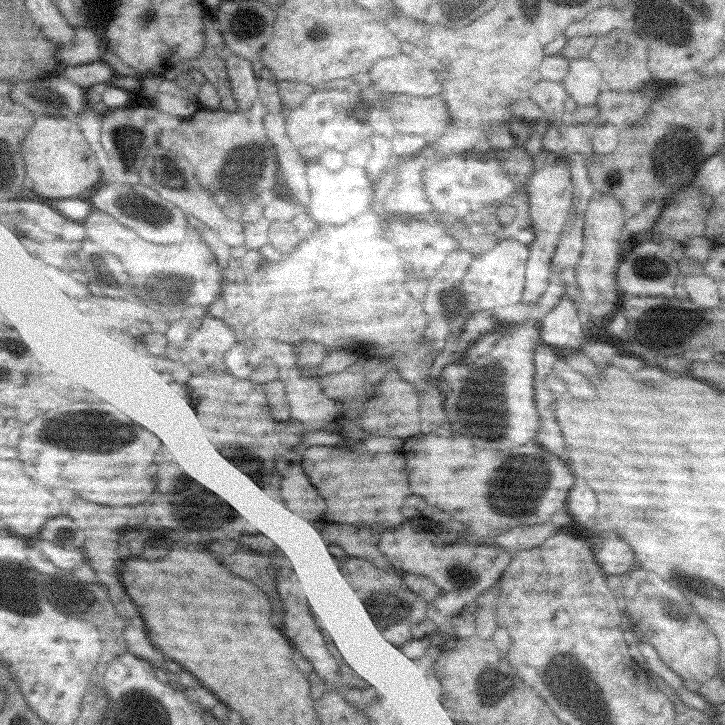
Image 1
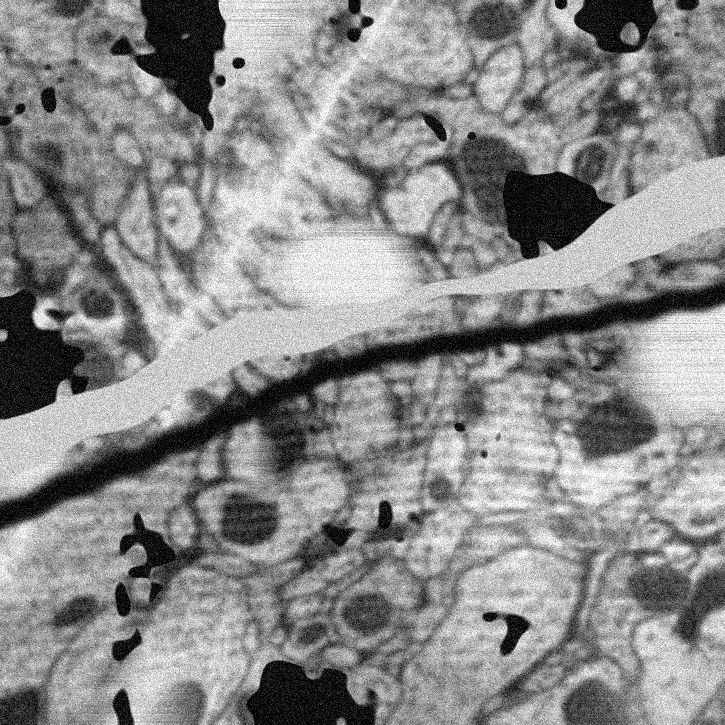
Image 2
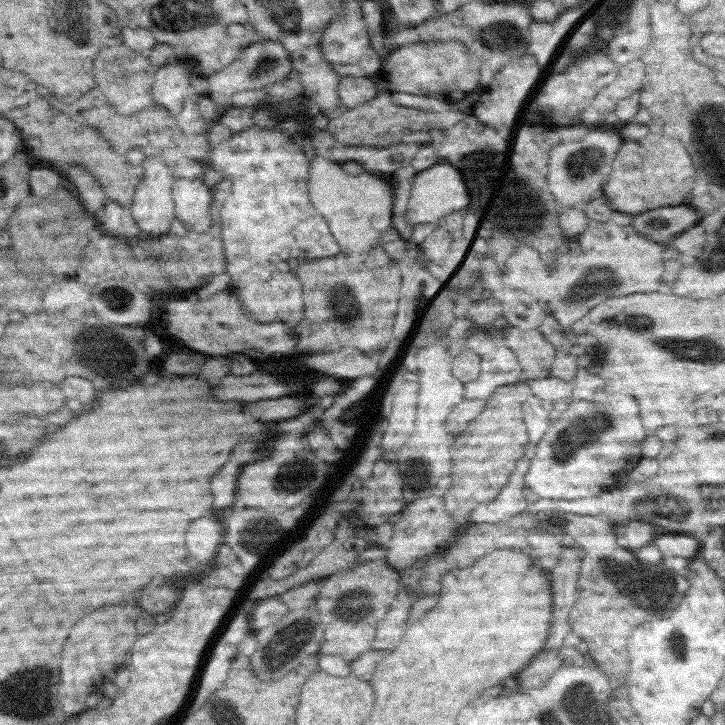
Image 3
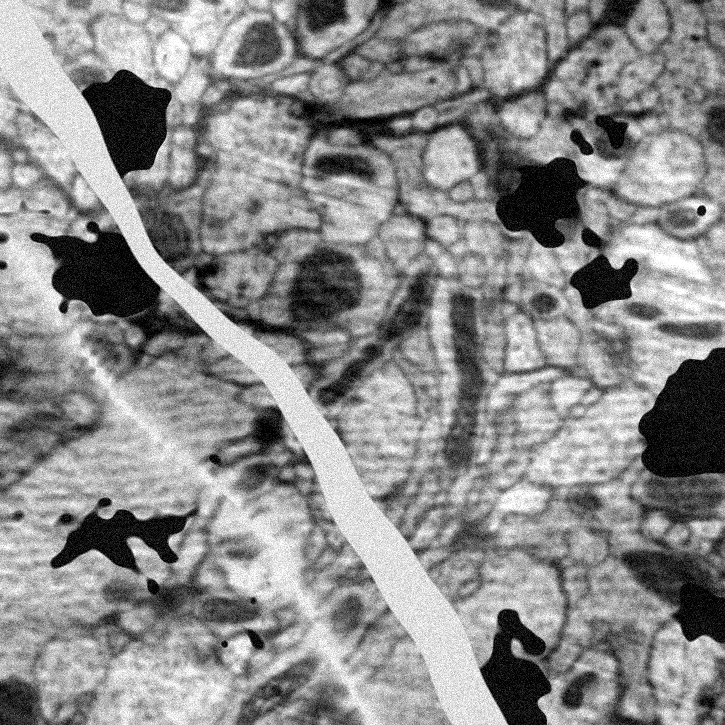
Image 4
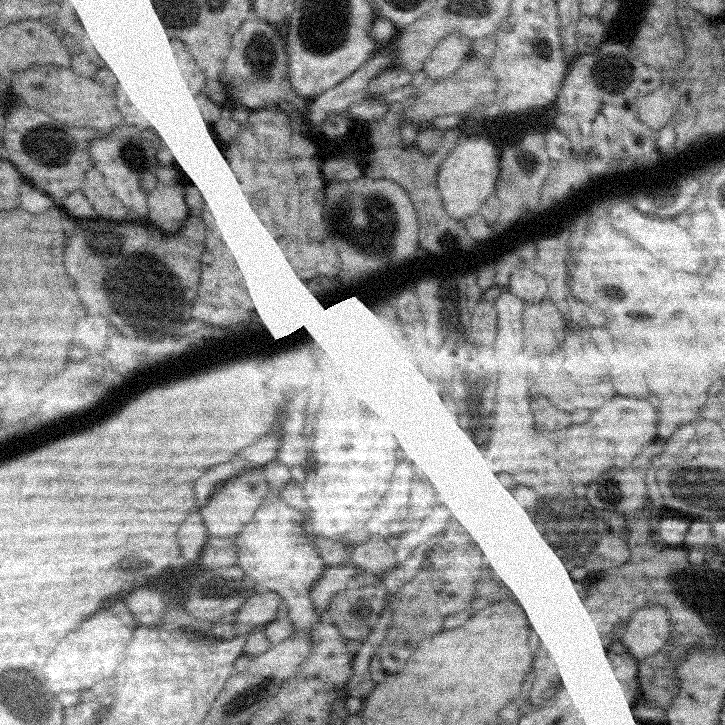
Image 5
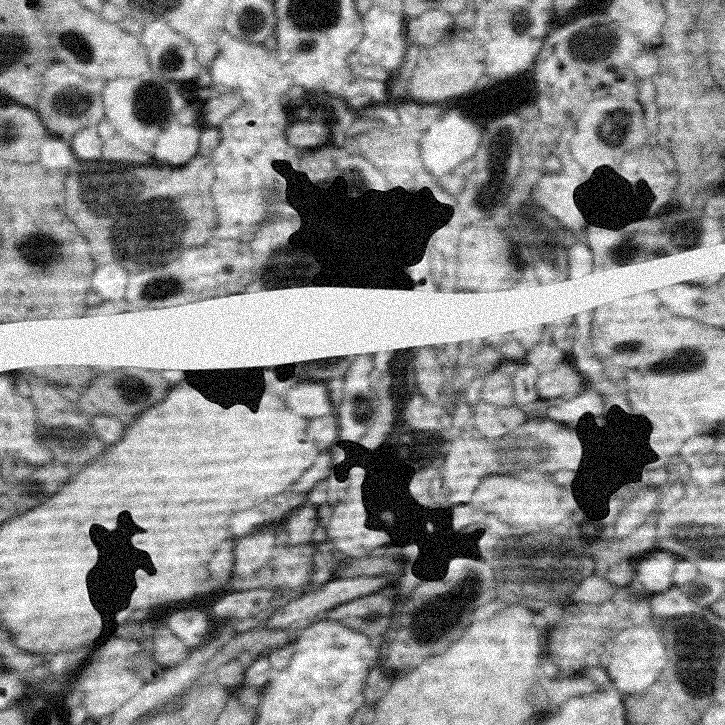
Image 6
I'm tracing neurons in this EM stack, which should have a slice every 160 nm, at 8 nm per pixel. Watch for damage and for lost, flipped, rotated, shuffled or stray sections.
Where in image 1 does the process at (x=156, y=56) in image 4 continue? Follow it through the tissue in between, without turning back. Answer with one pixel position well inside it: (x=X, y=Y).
(x=583, y=83)

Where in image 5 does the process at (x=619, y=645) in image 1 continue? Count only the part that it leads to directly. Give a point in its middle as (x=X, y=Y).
(x=164, y=690)

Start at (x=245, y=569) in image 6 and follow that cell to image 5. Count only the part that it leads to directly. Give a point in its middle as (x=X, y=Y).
(x=226, y=515)

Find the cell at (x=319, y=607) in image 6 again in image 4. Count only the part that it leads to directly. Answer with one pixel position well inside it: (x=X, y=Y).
(x=236, y=653)

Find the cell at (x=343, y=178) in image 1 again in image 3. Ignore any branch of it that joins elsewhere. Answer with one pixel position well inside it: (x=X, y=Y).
(x=438, y=191)

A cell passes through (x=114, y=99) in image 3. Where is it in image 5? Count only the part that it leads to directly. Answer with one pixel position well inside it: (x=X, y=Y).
(x=56, y=91)

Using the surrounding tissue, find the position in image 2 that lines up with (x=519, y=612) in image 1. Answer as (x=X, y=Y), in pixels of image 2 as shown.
(x=229, y=625)

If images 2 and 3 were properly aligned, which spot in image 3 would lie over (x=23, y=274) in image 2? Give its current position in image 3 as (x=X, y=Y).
(x=31, y=261)

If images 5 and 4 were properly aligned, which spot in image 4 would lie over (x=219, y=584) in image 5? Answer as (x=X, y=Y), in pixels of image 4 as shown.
(x=218, y=609)

